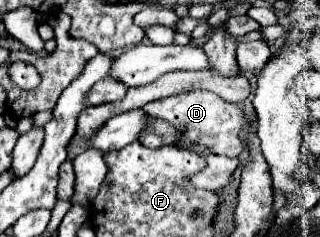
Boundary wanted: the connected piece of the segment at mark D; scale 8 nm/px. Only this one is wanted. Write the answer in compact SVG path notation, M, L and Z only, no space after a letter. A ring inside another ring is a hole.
M189 91L183 95L175 95L171 99L161 99L159 103L149 103L143 107L151 117L165 119L175 125L191 143L199 143L209 147L217 155L239 157L243 153L243 141L239 137L245 127L245 111L241 105L233 105L223 101L219 95L211 91Z

